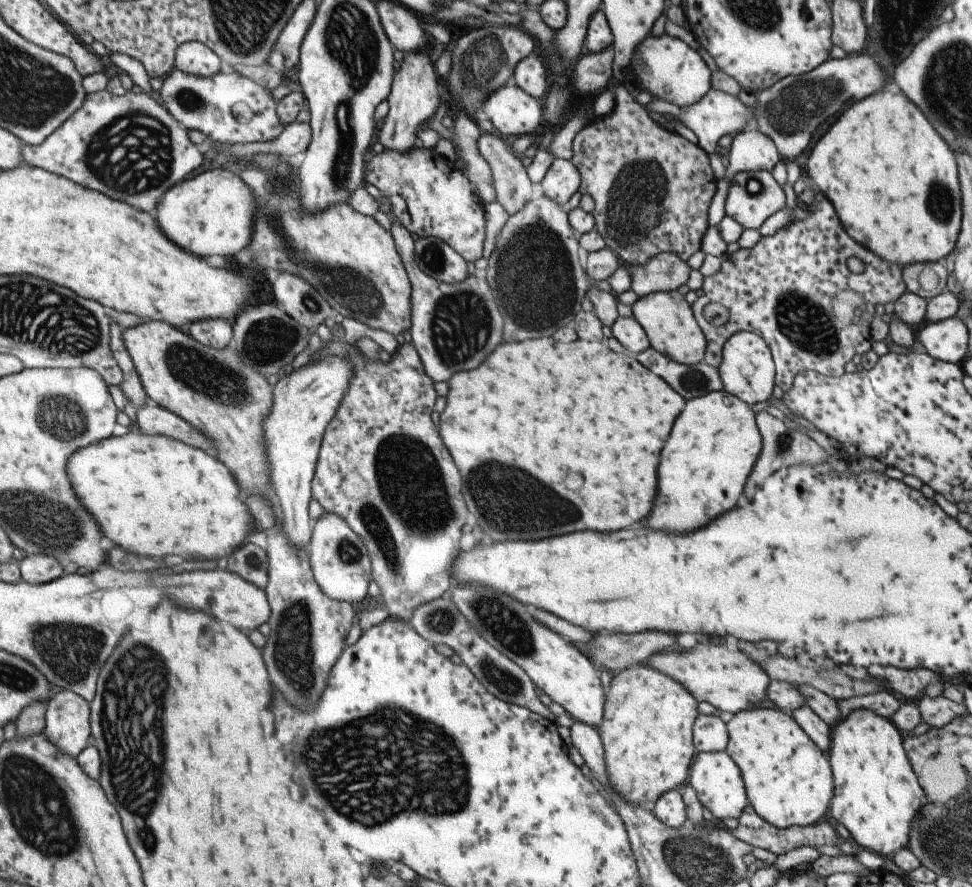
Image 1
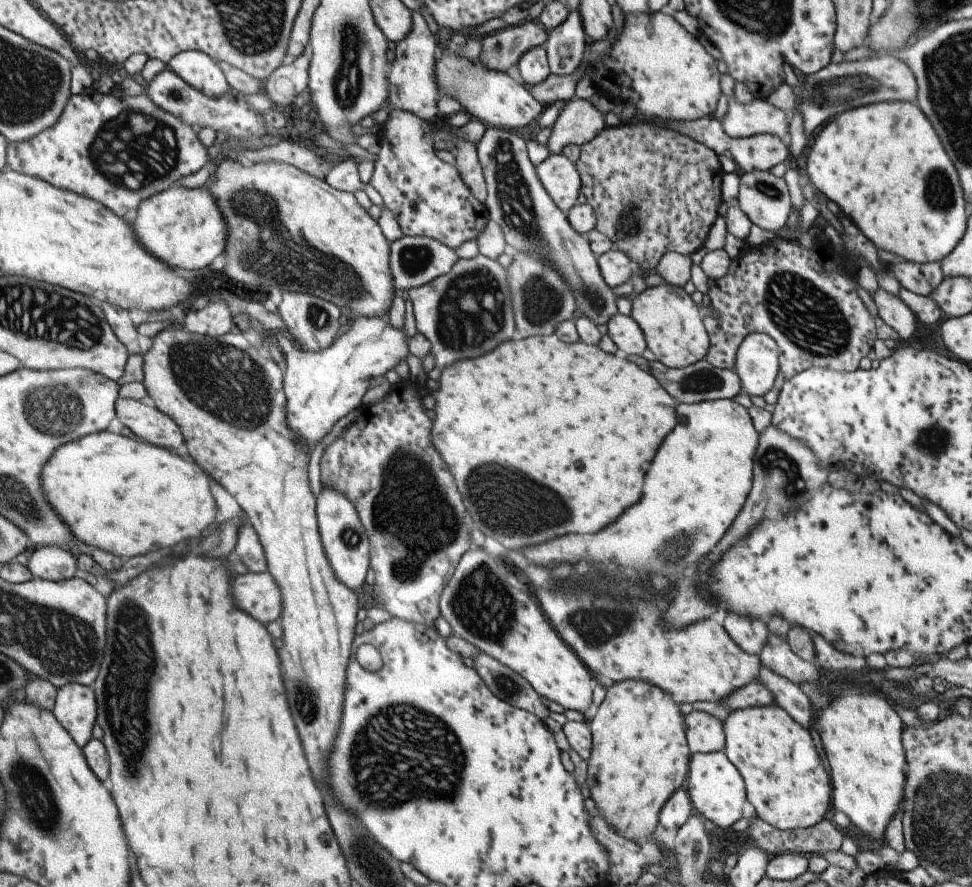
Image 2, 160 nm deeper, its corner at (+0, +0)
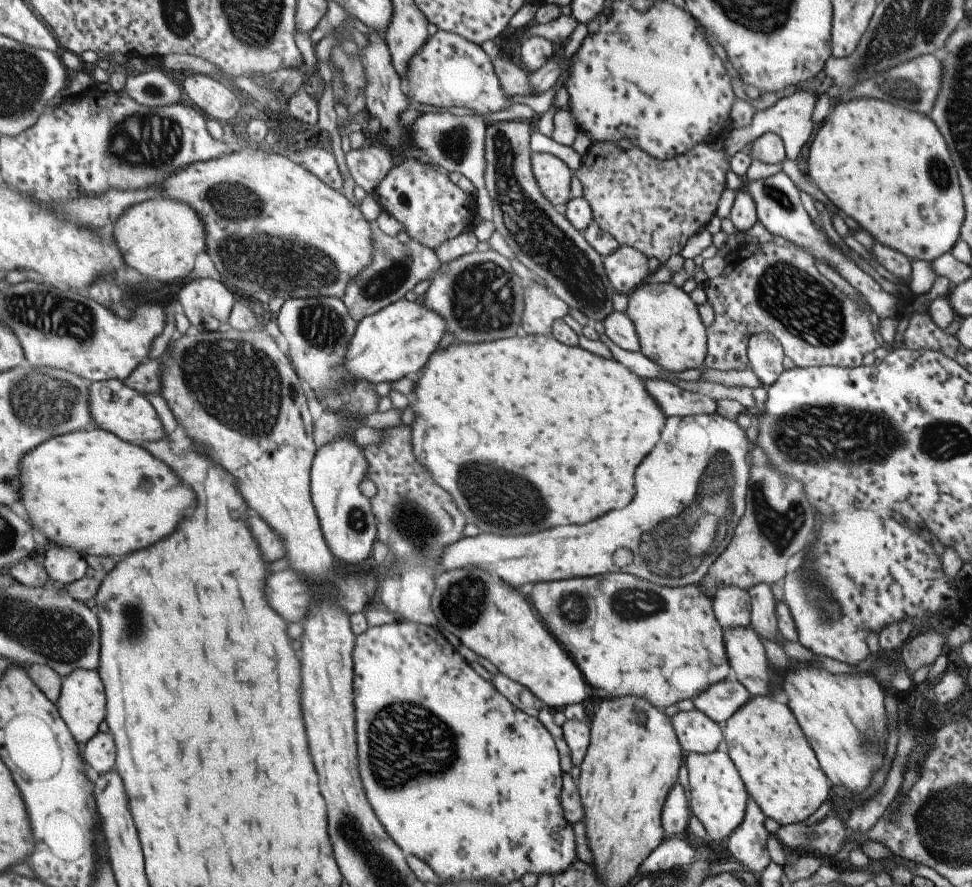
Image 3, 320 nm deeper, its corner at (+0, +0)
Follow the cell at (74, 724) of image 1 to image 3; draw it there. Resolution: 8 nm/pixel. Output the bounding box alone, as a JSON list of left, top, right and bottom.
[57,669,106,744]

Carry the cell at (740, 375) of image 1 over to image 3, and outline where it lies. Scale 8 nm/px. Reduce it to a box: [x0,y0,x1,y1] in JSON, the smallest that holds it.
[747,331,784,387]

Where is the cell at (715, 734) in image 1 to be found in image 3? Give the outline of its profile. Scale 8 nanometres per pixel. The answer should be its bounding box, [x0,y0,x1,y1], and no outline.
[668,708,721,754]

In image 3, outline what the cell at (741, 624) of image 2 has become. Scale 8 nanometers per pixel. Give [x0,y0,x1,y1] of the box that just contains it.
[712,585,750,629]

